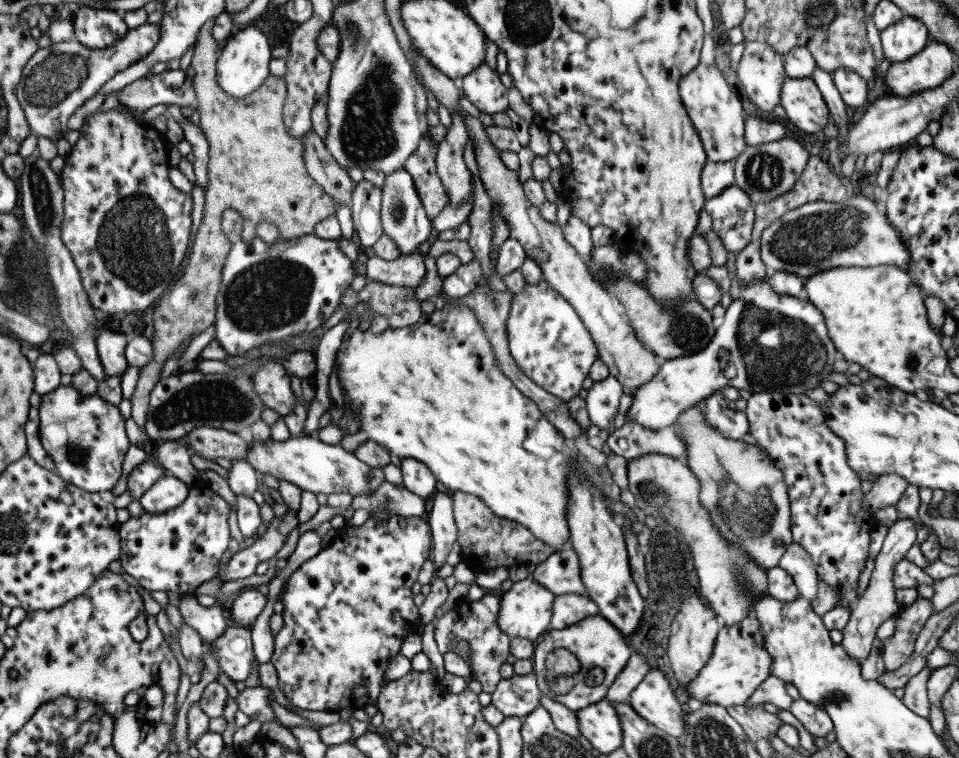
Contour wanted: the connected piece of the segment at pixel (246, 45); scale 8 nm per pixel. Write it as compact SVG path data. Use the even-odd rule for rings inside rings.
M253 26L230 35L223 43L215 71L217 84L233 99L245 99L251 95L253 89L261 86L269 75L268 64L272 61L271 47L267 43L265 34Z

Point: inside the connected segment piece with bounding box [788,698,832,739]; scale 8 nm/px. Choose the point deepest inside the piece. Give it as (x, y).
(814, 719)

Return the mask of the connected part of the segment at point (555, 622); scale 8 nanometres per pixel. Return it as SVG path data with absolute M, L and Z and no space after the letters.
M577 594L555 595L549 626L551 629L561 630L561 628L594 614L598 614L598 608L588 597L577 596Z

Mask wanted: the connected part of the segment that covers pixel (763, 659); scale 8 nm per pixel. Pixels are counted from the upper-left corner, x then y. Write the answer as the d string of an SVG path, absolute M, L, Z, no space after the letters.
M749 615L734 625L721 625L711 658L697 671L696 677L684 686L684 690L688 698L702 703L712 702L725 707L743 705L753 690L770 675L771 662L769 653L763 647L762 628L754 615Z

